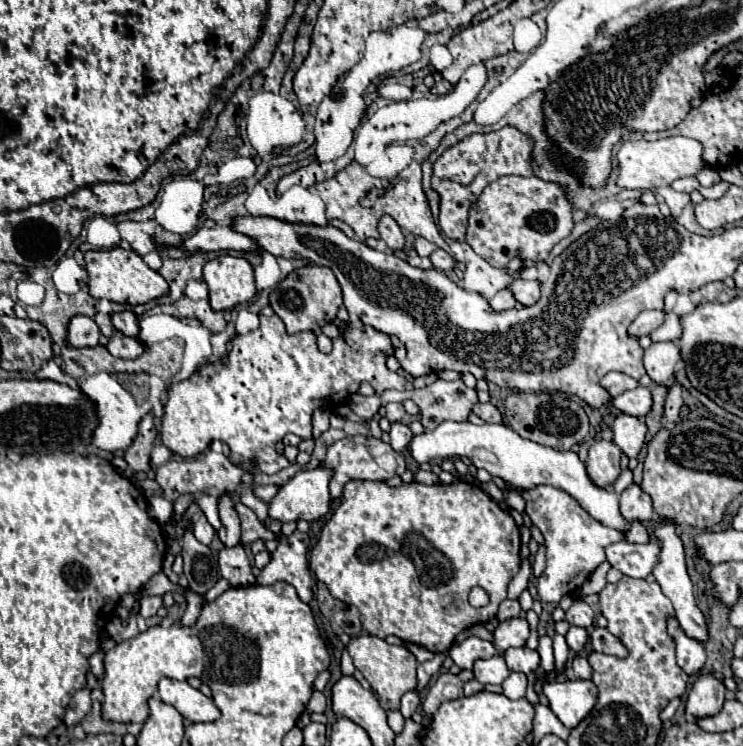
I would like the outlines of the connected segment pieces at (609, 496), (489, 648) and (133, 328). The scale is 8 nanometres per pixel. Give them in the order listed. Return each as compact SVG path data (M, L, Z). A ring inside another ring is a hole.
M446 420L438 428L424 432L420 436L414 436L408 446L412 458L416 462L428 462L428 464L442 464L444 460L462 460L464 464L472 464L476 468L486 468L492 476L498 476L506 482L510 482L518 490L532 490L534 486L548 484L554 488L560 488L568 492L594 520L598 520L604 526L610 526L622 534L630 530L630 522L620 514L620 500L614 490L606 490L596 486L588 472L584 462L580 462L578 454L558 452L552 448L546 448L542 444L536 444L532 440L524 440L518 436L510 426L506 424L470 424L470 422L452 422Z
M466 638L460 644L454 644L450 648L450 658L462 668L462 670L472 670L476 660L484 660L484 658L492 658L496 654L496 648L492 646L492 642L480 640L480 638Z
M126 310L120 314L112 314L112 324L118 332L122 332L124 336L136 336L138 334L138 318L134 316L134 312Z

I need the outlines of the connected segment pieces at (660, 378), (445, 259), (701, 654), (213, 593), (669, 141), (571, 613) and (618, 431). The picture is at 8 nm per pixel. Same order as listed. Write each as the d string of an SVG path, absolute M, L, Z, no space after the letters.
M658 342L644 350L644 368L654 384L670 386L674 378L674 366L680 360L680 350L674 342Z
M438 248L432 256L430 256L430 260L432 260L432 264L434 264L434 268L440 268L440 270L452 270L454 268L454 264L456 264L456 260L454 260L454 256L450 256L446 250L442 250L442 248Z
M670 618L668 620L668 632L670 636L676 640L676 658L678 658L678 666L688 674L688 676L696 676L702 672L704 664L706 664L706 650L700 642L688 638L678 620Z
M221 578L216 585L214 585L208 592L203 594L204 598L204 604L208 604L212 601L214 601L220 594L222 594L224 591L230 589L232 586L231 584L224 578Z
M672 136L672 138L664 138L656 142L646 142L644 138L628 140L620 144L616 158L618 158L616 186L642 188L642 190L652 190L652 186L660 188L664 184L672 184L678 178L696 176L698 170L706 166L702 160L702 144L684 136Z
M580 598L574 600L574 604L570 606L570 610L566 612L566 620L572 626L582 626L582 628L590 628L594 624L594 610Z
M620 414L614 418L614 442L620 446L620 450L628 458L636 458L646 442L646 426L640 422L640 418Z

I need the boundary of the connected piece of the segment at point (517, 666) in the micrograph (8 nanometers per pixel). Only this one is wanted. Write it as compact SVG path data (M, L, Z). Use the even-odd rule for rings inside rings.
M510 648L504 658L506 658L506 664L512 672L530 674L540 666L538 652L530 650L530 648Z

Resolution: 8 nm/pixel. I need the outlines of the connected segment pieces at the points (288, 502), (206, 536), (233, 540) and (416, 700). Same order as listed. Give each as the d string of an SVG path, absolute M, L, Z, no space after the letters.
M324 466L302 470L278 488L278 494L268 504L268 518L278 522L318 520L330 510L330 484L332 472Z
M202 514L198 520L194 520L192 532L194 532L194 536L196 536L202 544L210 544L212 538L214 538L214 534L216 534L216 530L208 524L208 520L206 520L204 514Z
M222 496L220 500L220 520L222 528L218 530L218 538L224 546L238 546L240 542L240 522L234 514L234 500L228 496Z
M416 690L406 692L406 694L402 696L402 706L400 706L400 712L402 712L402 716L404 716L404 718L410 718L410 716L418 710L418 706L420 706L420 694L418 694Z

